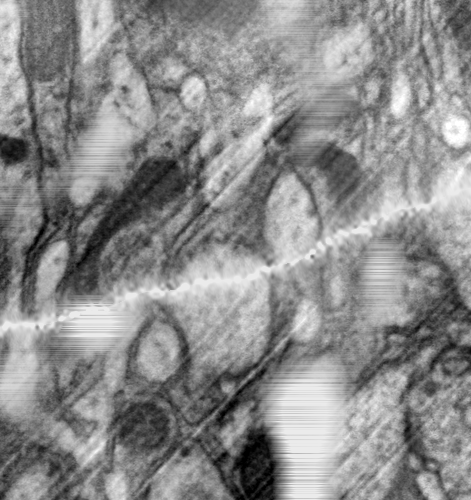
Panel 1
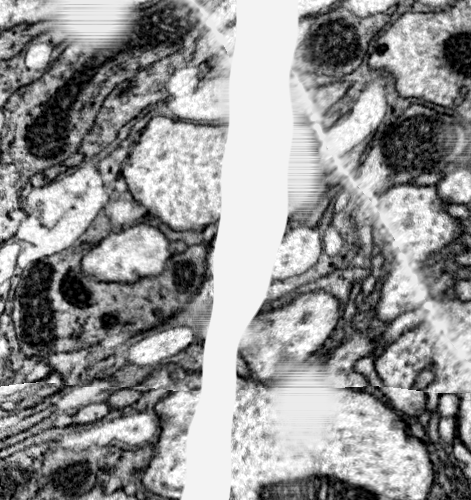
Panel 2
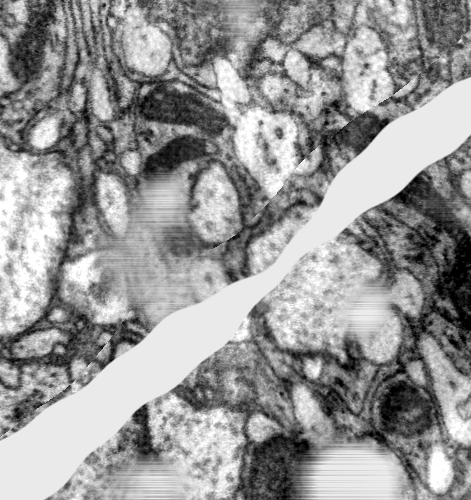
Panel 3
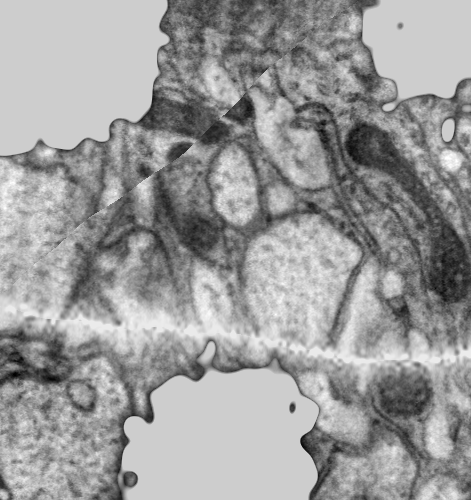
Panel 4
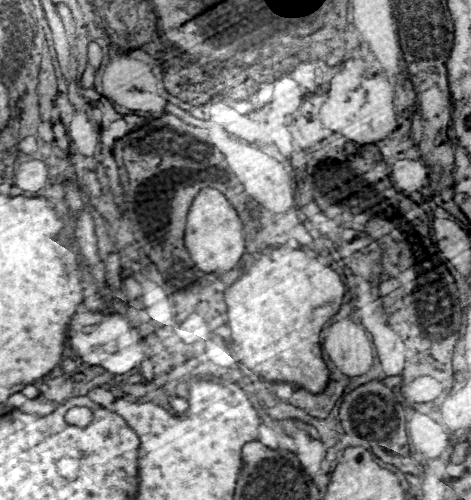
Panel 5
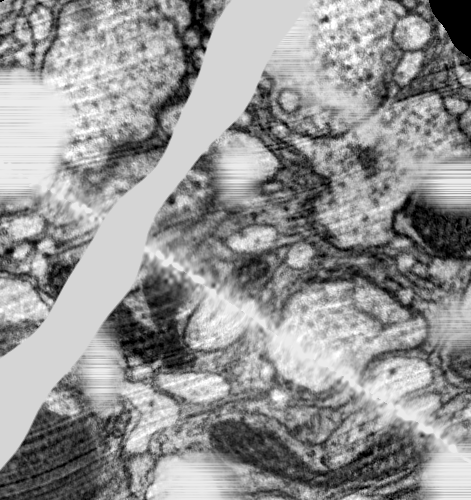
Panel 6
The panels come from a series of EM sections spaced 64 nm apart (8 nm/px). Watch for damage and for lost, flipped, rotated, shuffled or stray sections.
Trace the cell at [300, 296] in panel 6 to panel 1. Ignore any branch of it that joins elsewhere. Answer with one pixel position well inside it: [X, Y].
[222, 303]

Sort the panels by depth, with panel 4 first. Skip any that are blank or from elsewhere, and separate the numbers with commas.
4, 2, 3, 1, 5, 6

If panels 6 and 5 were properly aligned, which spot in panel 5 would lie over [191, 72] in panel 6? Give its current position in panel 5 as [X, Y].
[53, 372]

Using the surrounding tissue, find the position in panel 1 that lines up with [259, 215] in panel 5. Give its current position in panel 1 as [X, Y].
[240, 208]

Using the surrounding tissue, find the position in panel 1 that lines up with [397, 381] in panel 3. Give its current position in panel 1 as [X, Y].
[149, 396]

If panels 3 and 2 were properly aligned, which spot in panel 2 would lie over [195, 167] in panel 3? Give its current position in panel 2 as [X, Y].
[99, 281]

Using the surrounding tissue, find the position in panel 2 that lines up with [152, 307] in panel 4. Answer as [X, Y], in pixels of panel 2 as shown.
[316, 309]

